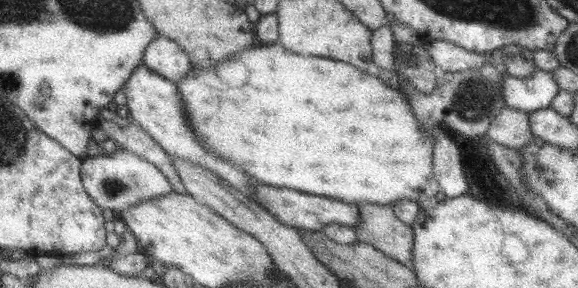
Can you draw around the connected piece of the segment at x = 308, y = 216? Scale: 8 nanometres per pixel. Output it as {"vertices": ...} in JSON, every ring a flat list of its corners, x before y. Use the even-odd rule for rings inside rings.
{"vertices":[[266,183,257,184,257,200,263,204,276,218,281,219,288,226,304,228,313,231,322,231,326,225,342,223,350,226,360,224,360,209,357,204,344,202,338,199,308,194,293,188,280,188]]}

